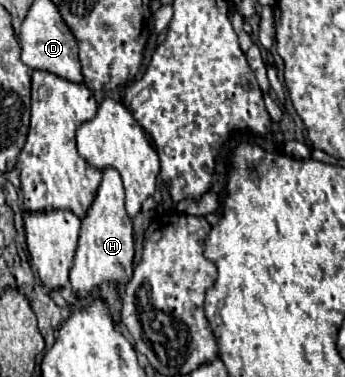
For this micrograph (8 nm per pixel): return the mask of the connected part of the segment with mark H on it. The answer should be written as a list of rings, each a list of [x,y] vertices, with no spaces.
[[[103,170],[103,182],[95,194],[95,200],[81,220],[81,236],[71,268],[73,292],[83,298],[99,288],[103,282],[115,282],[123,286],[133,274],[133,226],[125,212],[125,192],[123,182],[115,170]]]

